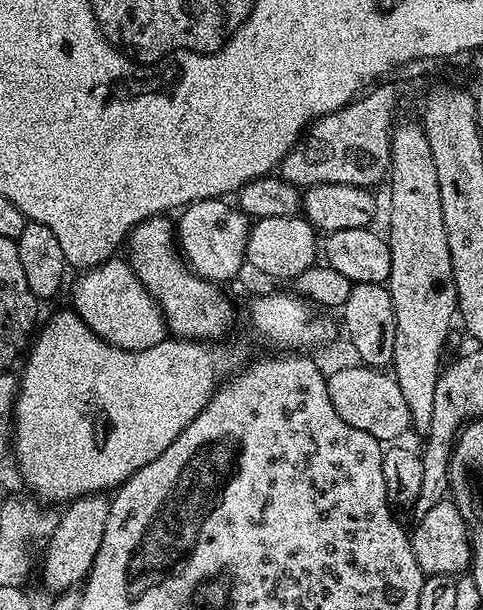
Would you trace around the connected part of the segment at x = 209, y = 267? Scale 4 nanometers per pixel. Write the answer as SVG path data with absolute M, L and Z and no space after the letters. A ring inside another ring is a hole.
M222 198L191 202L176 218L176 241L186 265L200 277L219 284L226 284L247 265L246 245L252 225L237 205L230 203L229 206L226 202L229 201Z

